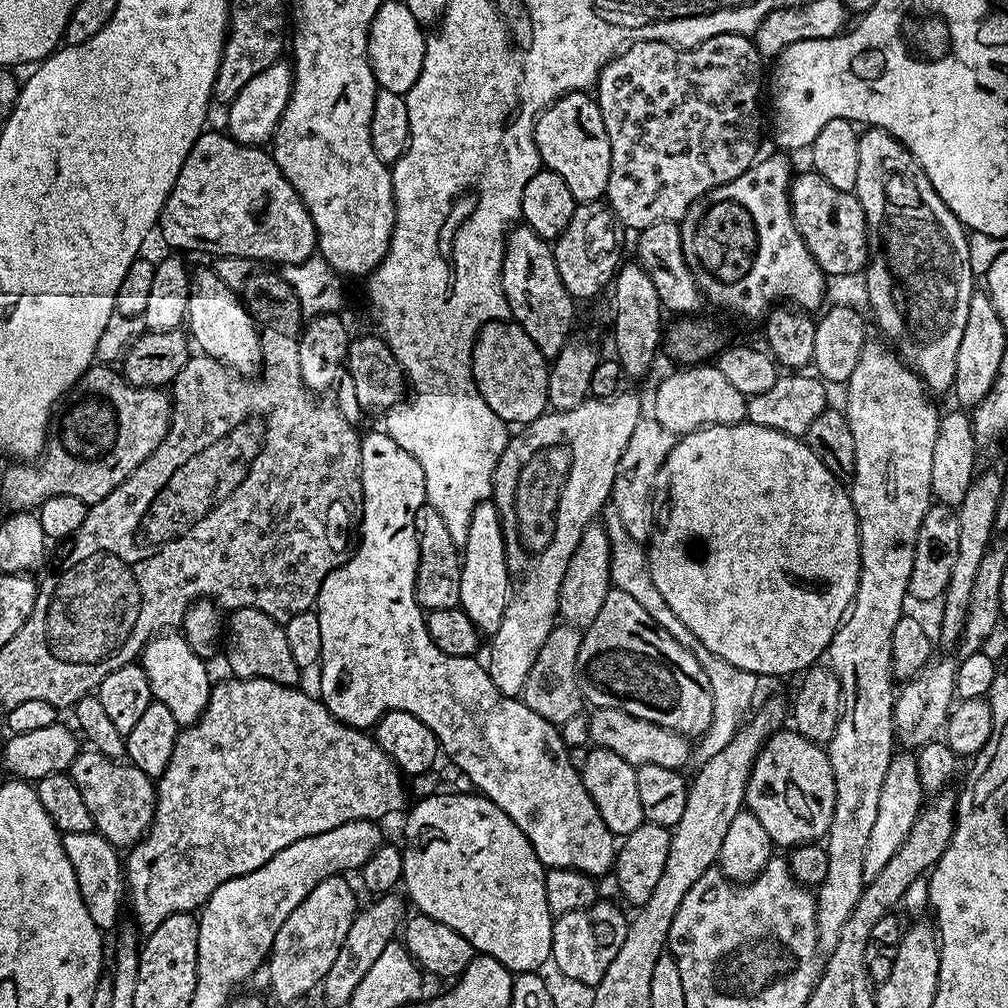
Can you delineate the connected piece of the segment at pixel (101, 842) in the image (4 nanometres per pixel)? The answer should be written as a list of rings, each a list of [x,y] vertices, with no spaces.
[[[93,830],[82,834],[63,833],[66,858],[70,858],[70,866],[74,866],[74,878],[78,878],[78,890],[82,894],[82,902],[86,902],[86,910],[90,910],[90,918],[94,918],[94,926],[101,930],[117,927],[116,919],[120,916],[120,900],[126,896],[126,877],[122,869],[121,853],[105,836]]]

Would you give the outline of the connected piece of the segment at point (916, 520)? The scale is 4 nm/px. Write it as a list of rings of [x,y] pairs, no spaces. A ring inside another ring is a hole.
[[[872,338],[865,343],[862,354],[858,358],[858,366],[854,366],[854,374],[850,374],[850,378],[848,379],[846,391],[848,391],[848,401],[842,404],[842,411],[846,419],[850,422],[850,431],[854,434],[854,466],[856,467],[856,474],[850,481],[850,495],[852,497],[856,521],[860,527],[860,577],[858,578],[858,590],[852,599],[852,607],[848,609],[848,615],[844,617],[844,620],[840,624],[840,629],[834,634],[834,638],[830,642],[826,653],[827,663],[830,665],[832,671],[836,673],[836,677],[840,679],[844,703],[840,710],[838,726],[834,730],[834,738],[826,745],[828,761],[830,762],[832,773],[834,774],[834,790],[836,791],[836,797],[834,798],[834,818],[830,822],[826,837],[826,851],[828,854],[826,878],[814,892],[816,898],[816,937],[820,943],[820,951],[824,954],[832,952],[834,946],[838,946],[838,937],[842,934],[842,926],[846,926],[846,918],[850,918],[850,914],[854,910],[858,898],[864,893],[866,887],[864,863],[866,862],[868,839],[873,830],[876,815],[878,815],[878,798],[882,795],[882,781],[886,778],[886,770],[890,770],[890,762],[894,755],[894,747],[892,748],[892,744],[895,745],[897,743],[896,717],[894,715],[896,711],[896,692],[894,691],[894,687],[892,688],[894,675],[891,640],[894,638],[894,626],[897,626],[901,616],[905,615],[906,612],[904,599],[908,600],[910,596],[908,593],[908,583],[910,582],[911,571],[914,568],[915,546],[918,542],[919,526],[926,517],[928,508],[934,503],[932,487],[930,486],[930,469],[932,457],[934,455],[934,438],[938,434],[938,422],[942,415],[941,409],[938,410],[932,405],[933,397],[930,395],[928,389],[924,387],[924,381],[921,380],[917,372],[912,371],[912,369],[900,359],[899,355],[880,338]]]

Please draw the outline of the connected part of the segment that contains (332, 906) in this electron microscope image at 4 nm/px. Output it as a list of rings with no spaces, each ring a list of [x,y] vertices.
[[[338,875],[318,882],[290,918],[282,922],[266,961],[268,984],[278,1003],[292,1004],[302,999],[311,988],[319,989],[326,974],[330,974],[330,966],[334,966],[334,958],[338,958],[338,950],[342,950],[342,942],[346,942],[346,934],[358,911],[356,892],[344,880],[347,879],[343,875]]]

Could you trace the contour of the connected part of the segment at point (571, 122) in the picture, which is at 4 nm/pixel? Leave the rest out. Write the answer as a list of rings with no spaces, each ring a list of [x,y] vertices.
[[[587,91],[567,92],[536,117],[536,149],[543,167],[549,172],[558,174],[562,182],[570,186],[570,194],[574,194],[576,201],[600,200],[607,193],[612,147],[606,134],[606,122],[600,113],[600,105]]]

